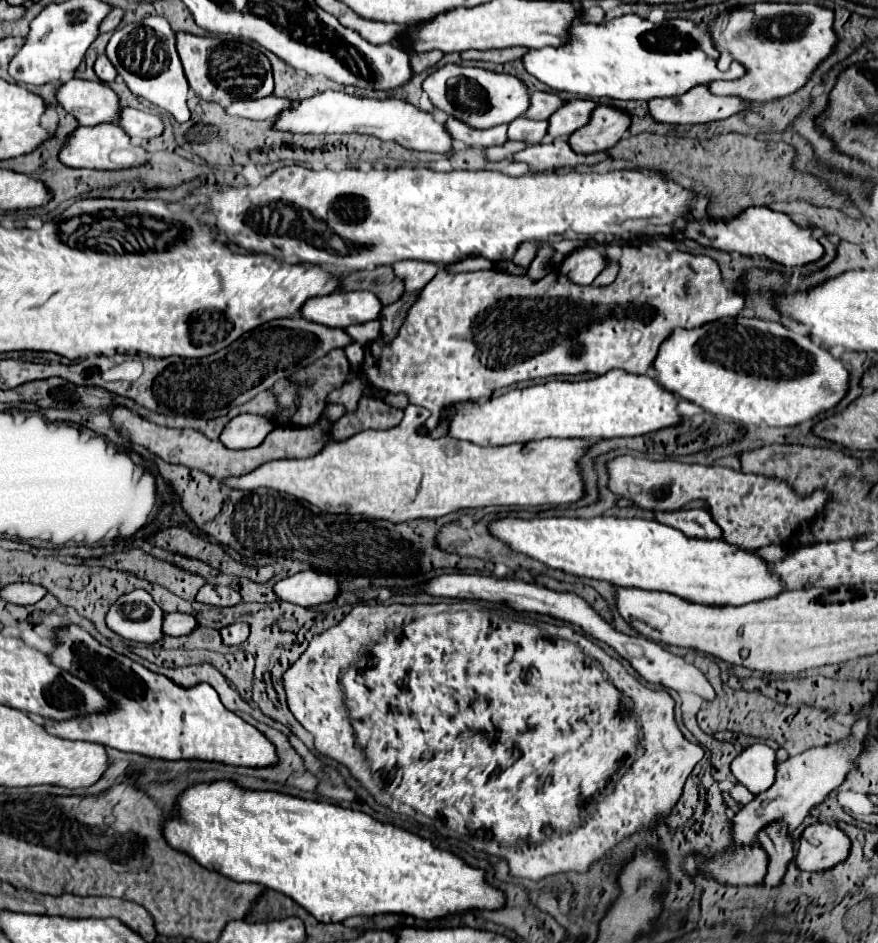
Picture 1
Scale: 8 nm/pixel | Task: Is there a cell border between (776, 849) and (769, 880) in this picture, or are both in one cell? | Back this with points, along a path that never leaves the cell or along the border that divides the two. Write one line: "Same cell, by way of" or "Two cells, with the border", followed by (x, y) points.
Same cell, by way of (779, 864)

